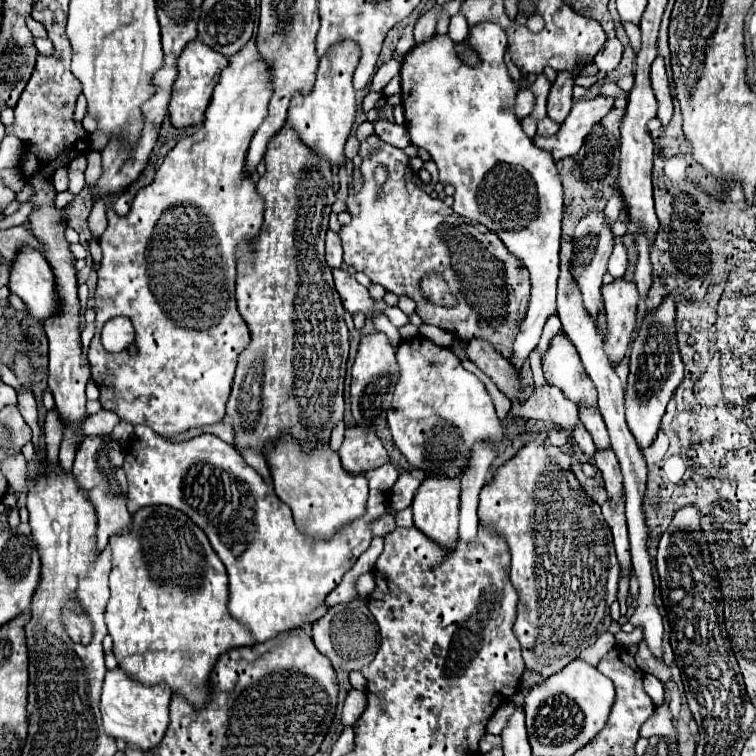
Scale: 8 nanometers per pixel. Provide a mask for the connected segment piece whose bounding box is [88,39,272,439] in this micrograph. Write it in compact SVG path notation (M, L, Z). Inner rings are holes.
M250 39L250 43L242 49L242 53L236 53L230 59L230 65L222 71L220 81L214 87L214 97L206 109L206 121L202 123L202 129L194 135L188 135L184 139L180 139L174 149L166 155L166 159L162 161L162 165L156 169L156 177L152 183L144 185L130 207L130 213L126 217L118 217L114 213L112 207L108 207L108 227L104 231L104 235L100 237L100 247L102 247L102 261L100 261L100 269L98 269L98 287L96 287L96 329L94 329L94 339L90 343L90 369L92 369L92 379L100 389L100 403L104 409L114 411L120 419L138 425L144 423L148 427L152 427L156 433L168 437L168 439L176 439L178 435L186 433L192 427L208 427L214 423L220 423L224 419L224 405L228 401L230 395L230 387L232 387L232 379L234 379L234 369L236 369L236 361L238 355L246 349L248 341L250 341L250 333L248 327L244 323L244 319L240 317L238 309L236 309L236 301L234 301L234 287L236 287L236 249L242 241L254 239L260 233L262 227L262 213L264 213L264 203L258 199L256 195L256 183L252 177L244 177L244 157L250 145L250 139L254 135L254 131L258 129L258 125L264 121L266 117L266 107L272 95L272 87L270 87L270 73L268 67L258 59L258 51L256 51L256 43L254 39ZM114 315L124 315L132 321L134 329L136 329L136 349L138 355L130 357L128 351L120 351L120 353L108 353L104 351L102 343L100 343L100 331L102 325L112 319Z

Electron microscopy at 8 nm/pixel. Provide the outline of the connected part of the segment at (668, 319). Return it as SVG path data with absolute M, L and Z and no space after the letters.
M674 297L662 299L662 303L646 315L638 337L632 343L630 349L630 375L628 375L628 387L626 387L626 423L640 447L640 451L646 451L658 429L662 415L666 411L666 405L674 393L674 389L680 385L684 377L684 363L678 355L676 345L676 331L674 331Z

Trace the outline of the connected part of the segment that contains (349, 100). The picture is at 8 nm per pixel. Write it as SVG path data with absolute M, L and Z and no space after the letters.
M352 41L336 43L330 53L322 57L318 65L314 89L308 95L296 95L290 103L290 113L286 123L298 133L300 141L318 157L326 157L330 165L344 165L344 145L350 137L354 117L356 117L356 89L352 87L352 75L358 65L360 51Z

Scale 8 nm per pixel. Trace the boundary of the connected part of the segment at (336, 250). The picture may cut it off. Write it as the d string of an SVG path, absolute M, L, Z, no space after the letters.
M328 231L328 235L326 235L326 261L334 269L342 267L342 245L340 245L340 237L336 233L332 233L332 231Z

